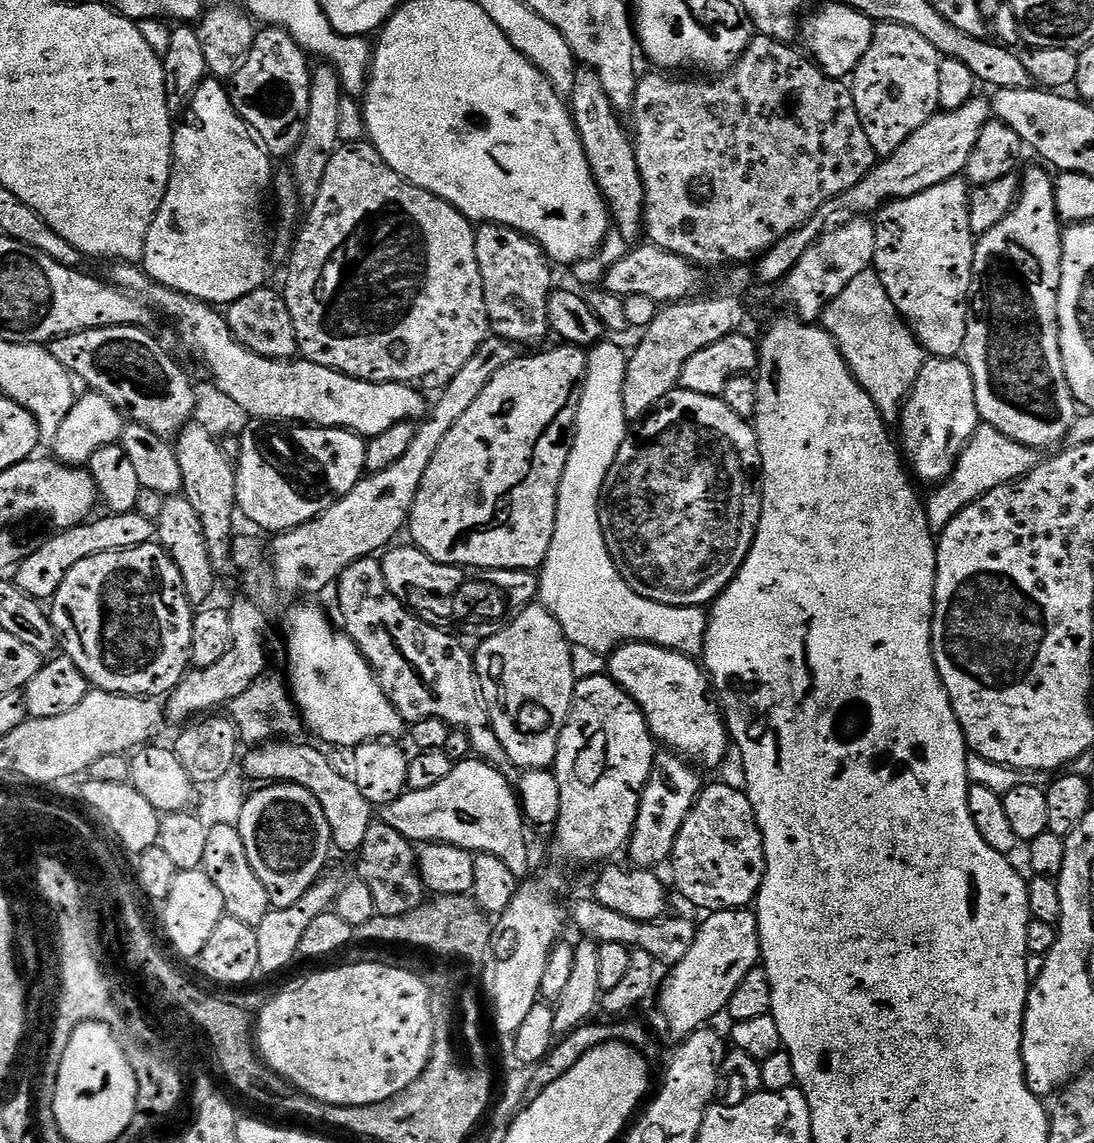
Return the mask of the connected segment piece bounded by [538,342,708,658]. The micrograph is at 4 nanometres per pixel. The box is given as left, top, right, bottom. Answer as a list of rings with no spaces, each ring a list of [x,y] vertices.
[[[608,343],[594,344],[588,352],[588,373],[580,405],[576,411],[574,431],[570,436],[566,470],[562,474],[562,482],[558,490],[554,538],[550,542],[550,550],[538,572],[540,582],[538,600],[556,619],[558,626],[562,626],[564,637],[571,645],[587,646],[595,652],[611,654],[613,650],[621,648],[624,644],[653,644],[680,652],[683,656],[700,658],[704,655],[708,612],[703,607],[679,608],[654,602],[650,598],[642,598],[642,594],[638,594],[626,583],[622,574],[618,574],[606,550],[606,538],[602,534],[600,521],[600,495],[604,489],[606,474],[610,474],[610,466],[614,466],[614,458],[618,458],[618,450],[630,431],[626,410],[622,410],[622,382],[626,382],[629,353],[623,352],[616,344]]]

